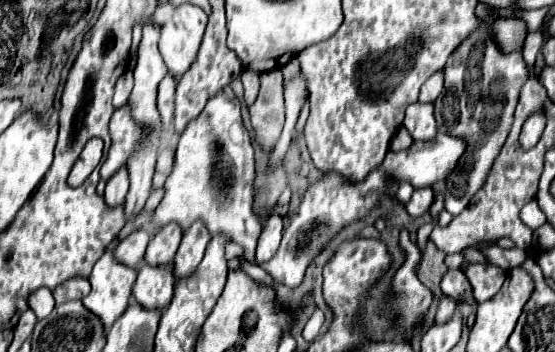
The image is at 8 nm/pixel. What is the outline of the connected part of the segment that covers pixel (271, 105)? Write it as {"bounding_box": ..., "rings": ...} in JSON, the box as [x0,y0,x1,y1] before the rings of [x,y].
{"bounding_box":[249,69,285,149],"rings":[[[281,69],[261,73],[259,95],[255,103],[249,107],[249,111],[251,111],[251,125],[255,129],[257,141],[263,145],[263,149],[275,147],[285,121]]]}

